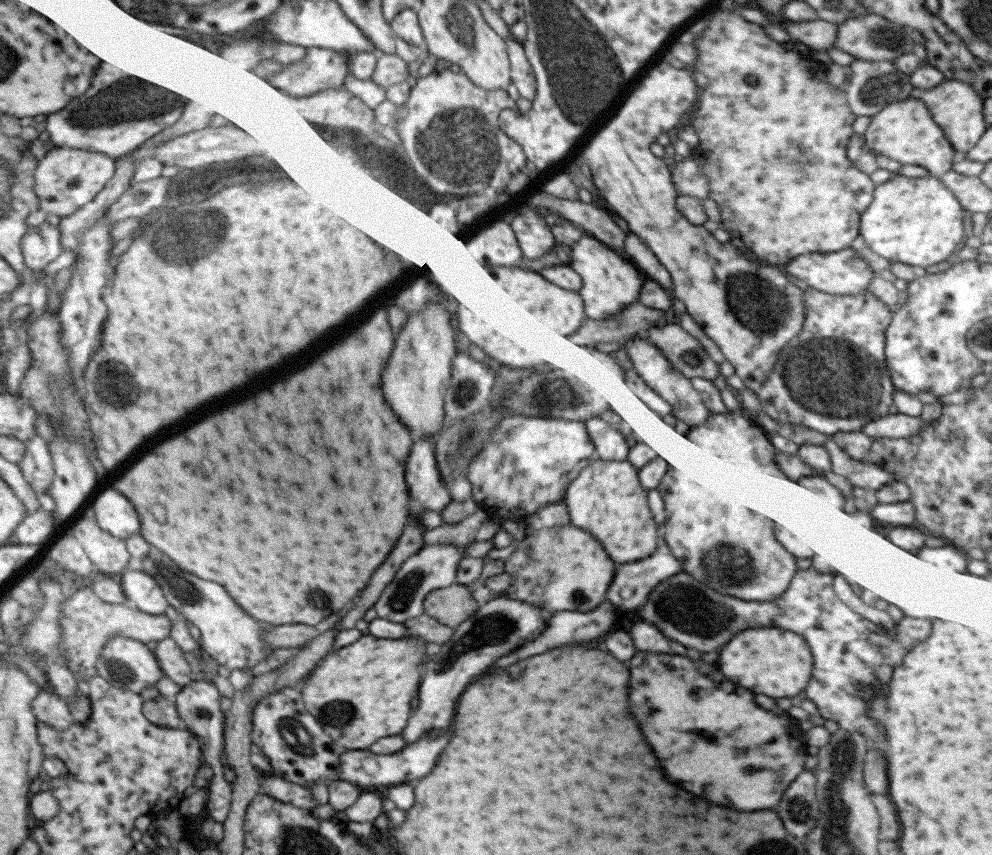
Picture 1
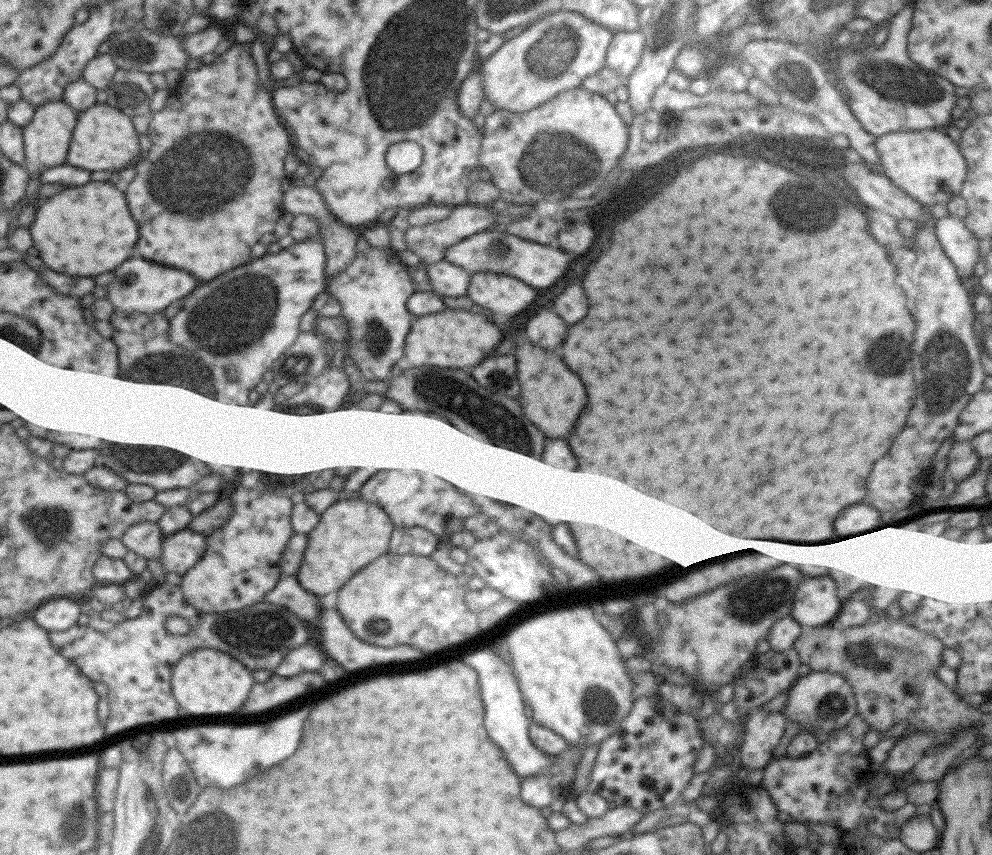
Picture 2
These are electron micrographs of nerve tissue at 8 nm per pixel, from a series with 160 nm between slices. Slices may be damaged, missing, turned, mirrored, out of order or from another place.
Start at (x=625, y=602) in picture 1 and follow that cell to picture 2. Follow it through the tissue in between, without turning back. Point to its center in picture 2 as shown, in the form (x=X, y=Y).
(x=289, y=593)

